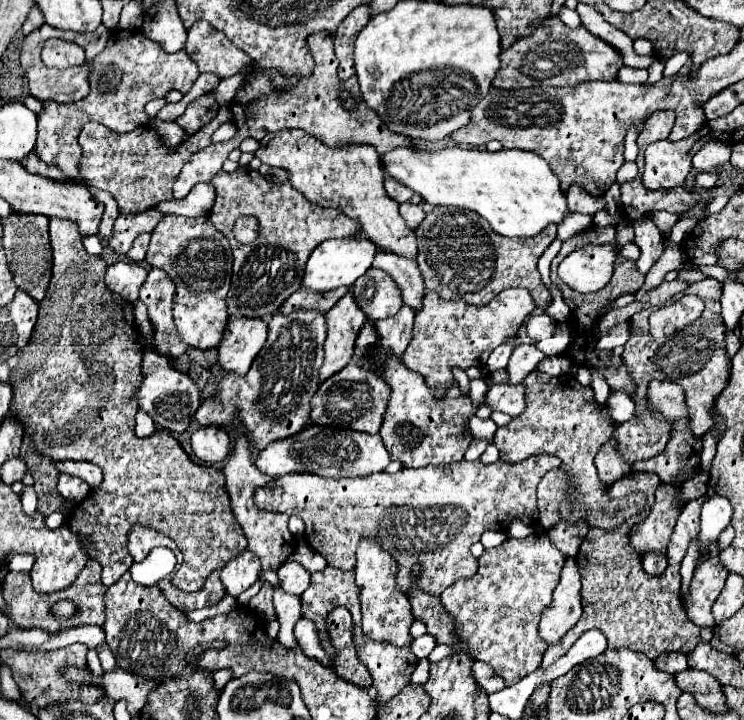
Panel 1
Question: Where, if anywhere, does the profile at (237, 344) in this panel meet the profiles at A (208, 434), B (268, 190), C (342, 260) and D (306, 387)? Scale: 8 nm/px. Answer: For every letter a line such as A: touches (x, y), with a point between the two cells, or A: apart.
A: apart
B: touches (247, 317)
C: apart
D: touches (256, 354)

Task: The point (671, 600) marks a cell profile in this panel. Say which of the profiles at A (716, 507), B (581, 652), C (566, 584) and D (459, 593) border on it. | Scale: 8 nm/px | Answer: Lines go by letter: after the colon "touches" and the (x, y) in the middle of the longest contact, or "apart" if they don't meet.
A: touches (700, 513)
B: touches (583, 633)
C: touches (580, 601)
D: touches (542, 656)

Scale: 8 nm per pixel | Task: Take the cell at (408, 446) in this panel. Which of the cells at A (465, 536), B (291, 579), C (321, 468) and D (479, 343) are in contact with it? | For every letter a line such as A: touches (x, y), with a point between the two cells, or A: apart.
A: touches (433, 465)
B: apart
C: touches (384, 446)
D: touches (425, 379)

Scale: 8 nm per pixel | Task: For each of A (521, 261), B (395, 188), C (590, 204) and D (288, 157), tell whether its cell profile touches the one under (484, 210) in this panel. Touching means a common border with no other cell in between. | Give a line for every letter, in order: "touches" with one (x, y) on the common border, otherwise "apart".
A: touches (490, 226)
B: touches (405, 186)
C: touches (566, 202)
D: touches (381, 167)

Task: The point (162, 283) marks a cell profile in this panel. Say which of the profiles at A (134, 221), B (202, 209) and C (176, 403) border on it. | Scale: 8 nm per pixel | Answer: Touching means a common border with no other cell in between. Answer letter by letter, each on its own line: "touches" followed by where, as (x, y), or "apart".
A: apart
B: apart
C: touches (161, 354)

